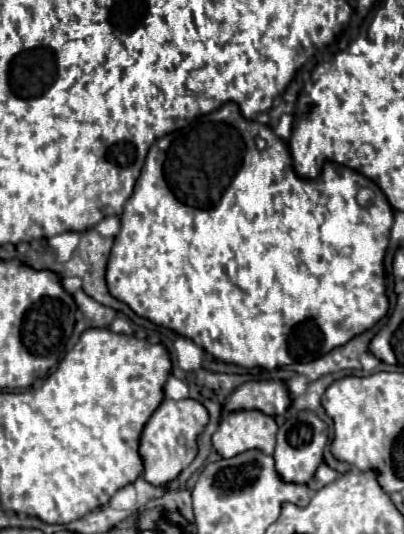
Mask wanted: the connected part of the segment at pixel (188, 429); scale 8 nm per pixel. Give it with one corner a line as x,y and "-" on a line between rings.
165,399
147,421
141,435
141,457
143,457
143,479
155,487
163,487
177,479
177,475
191,465
197,455
197,437
209,423
207,409
195,399

